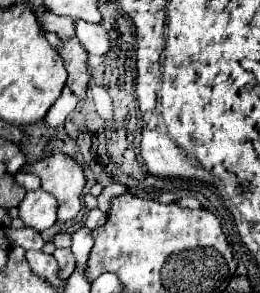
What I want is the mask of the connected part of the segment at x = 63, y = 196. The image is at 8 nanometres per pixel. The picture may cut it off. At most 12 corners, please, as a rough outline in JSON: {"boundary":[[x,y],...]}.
{"boundary":[[51,154],[19,172],[37,174],[55,196],[57,222],[81,210],[85,176],[73,158]]}

